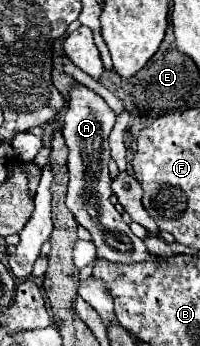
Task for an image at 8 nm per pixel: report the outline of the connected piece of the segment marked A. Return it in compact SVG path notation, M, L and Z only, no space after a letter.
M75 87L69 91L63 137L69 147L69 191L67 191L67 207L75 215L77 223L83 225L91 235L97 247L97 255L115 261L115 263L137 263L147 257L145 243L135 237L129 225L121 219L121 213L113 207L109 197L111 177L109 177L109 133L115 125L115 115L101 95L91 91L89 87Z

